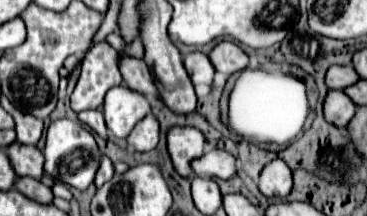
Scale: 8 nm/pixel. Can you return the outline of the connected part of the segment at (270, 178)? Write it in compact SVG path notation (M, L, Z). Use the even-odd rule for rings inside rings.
M274 159L260 171L258 189L266 197L280 197L284 199L292 189L292 171L282 159Z

